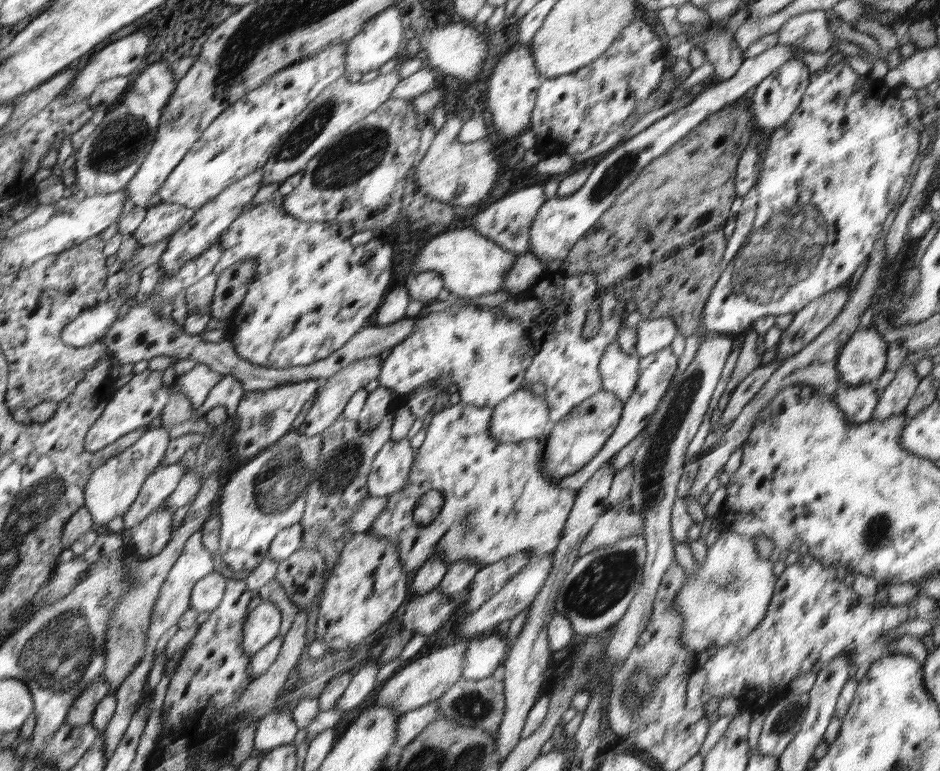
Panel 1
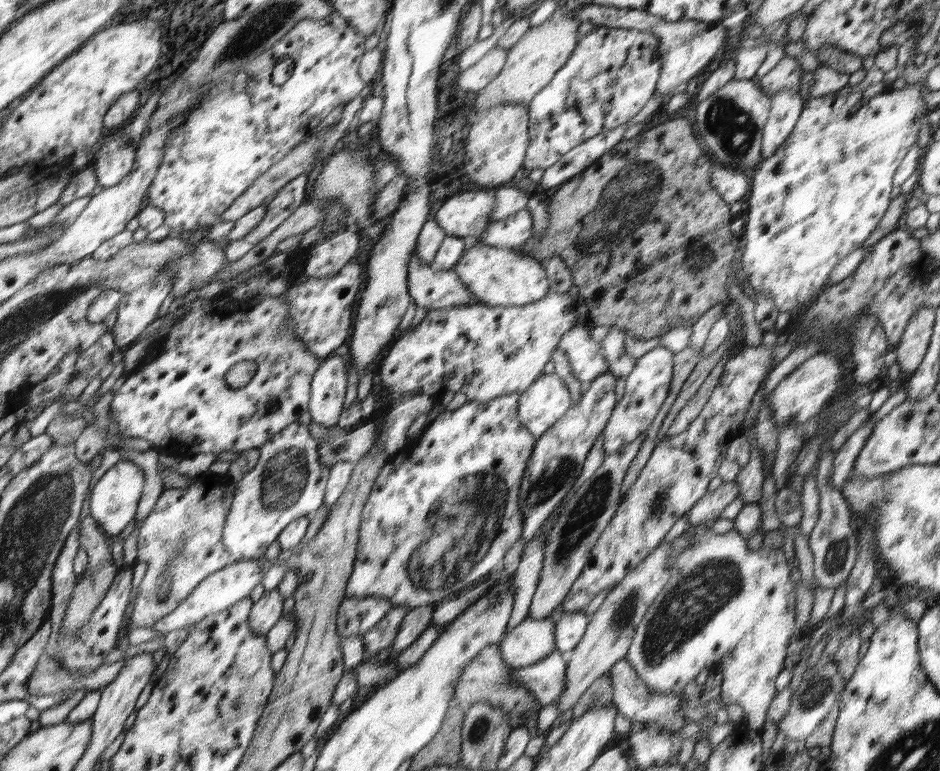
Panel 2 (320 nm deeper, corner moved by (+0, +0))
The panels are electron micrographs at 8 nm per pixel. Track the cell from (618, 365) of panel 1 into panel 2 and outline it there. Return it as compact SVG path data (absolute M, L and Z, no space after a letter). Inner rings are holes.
M586 321L574 326L562 336L559 347L568 358L572 373L585 387L598 376L610 373L601 351L601 341L596 342L590 338L590 329Z

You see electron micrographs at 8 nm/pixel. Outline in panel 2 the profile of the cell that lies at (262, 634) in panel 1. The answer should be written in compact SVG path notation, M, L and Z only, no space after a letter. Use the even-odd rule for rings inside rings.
M276 590L265 591L259 600L253 602L249 624L258 634L265 635L283 615L284 597Z

